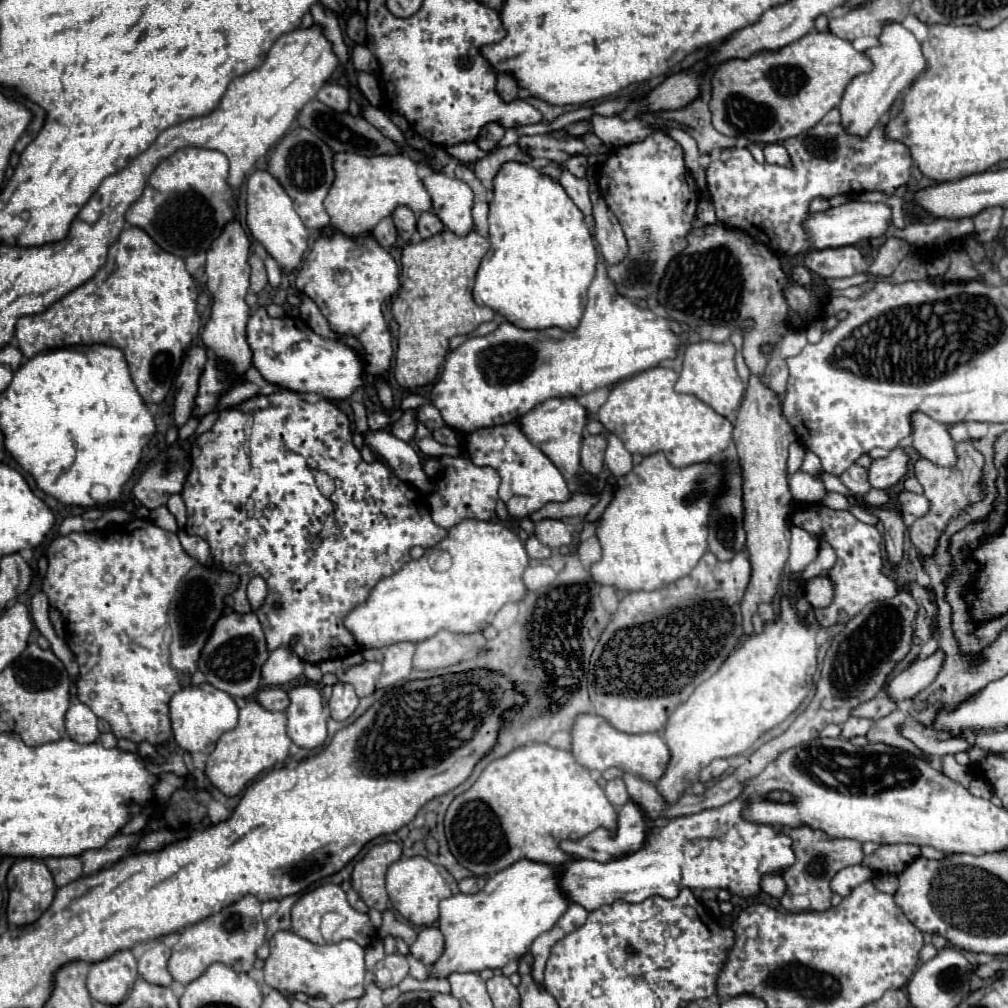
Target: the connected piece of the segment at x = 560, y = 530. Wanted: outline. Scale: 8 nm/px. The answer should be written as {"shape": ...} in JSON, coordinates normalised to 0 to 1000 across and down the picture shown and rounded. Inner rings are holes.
{"shape":[[[537,516],[531,520],[531,532],[537,540],[545,544],[555,544],[555,542],[564,542],[568,532],[566,526],[557,518],[557,516]]]}

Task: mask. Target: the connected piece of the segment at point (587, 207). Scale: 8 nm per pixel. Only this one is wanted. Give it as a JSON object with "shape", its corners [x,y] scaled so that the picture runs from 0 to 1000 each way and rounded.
{"shape":[[[539,167],[541,173],[553,177],[557,181],[557,185],[561,187],[561,190],[566,194],[566,198],[572,202],[572,206],[578,210],[580,214],[580,222],[584,224],[584,230],[590,232],[590,218],[588,218],[588,204],[584,198],[584,183],[580,177],[570,177],[568,173],[564,173],[561,167],[553,169],[553,167]]]}

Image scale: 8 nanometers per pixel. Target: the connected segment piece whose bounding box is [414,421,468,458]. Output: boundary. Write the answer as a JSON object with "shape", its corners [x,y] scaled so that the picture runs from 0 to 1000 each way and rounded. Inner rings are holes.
{"shape":[[[415,418],[411,437],[416,446],[426,453],[438,453],[440,451],[452,453],[457,450],[464,454],[463,449],[458,449],[453,443],[446,443],[436,440],[431,437],[429,430]]]}

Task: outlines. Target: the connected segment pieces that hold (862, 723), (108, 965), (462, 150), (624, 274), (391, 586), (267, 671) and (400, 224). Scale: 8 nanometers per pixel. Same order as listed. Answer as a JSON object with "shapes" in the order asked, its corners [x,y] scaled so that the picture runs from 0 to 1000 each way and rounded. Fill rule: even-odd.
{"shapes":[[[[844,710],[844,712],[836,718],[836,732],[856,730],[856,728],[860,728],[860,726],[862,726],[862,722],[864,722],[864,720],[866,720],[866,714]]],[[[118,942],[88,958],[86,982],[96,994],[118,996],[126,990],[136,968],[136,952],[130,942]]],[[[463,141],[463,143],[447,145],[447,147],[443,147],[443,151],[445,151],[449,157],[453,157],[455,161],[459,161],[459,163],[473,161],[475,157],[479,157],[479,153],[483,153],[483,151],[475,149],[475,145],[473,145],[471,141]]],[[[650,131],[638,141],[608,151],[596,167],[594,187],[624,240],[622,256],[606,264],[604,274],[614,292],[636,298],[652,288],[662,262],[682,244],[680,234],[686,228],[693,200],[691,183],[680,167],[676,145],[668,137]]],[[[459,516],[416,556],[408,556],[390,571],[376,575],[366,593],[340,613],[340,619],[360,645],[394,637],[416,639],[436,625],[449,629],[477,627],[489,617],[499,599],[521,591],[517,569],[523,558],[521,540],[505,522]],[[441,552],[445,552],[445,562],[439,558]]],[[[275,643],[269,647],[267,655],[261,659],[261,679],[263,681],[283,681],[301,669],[303,657],[287,643]]],[[[396,204],[392,210],[390,210],[390,216],[392,216],[392,224],[394,224],[394,232],[406,240],[410,230],[414,228],[414,216],[412,212],[404,206],[404,204]]]]}

